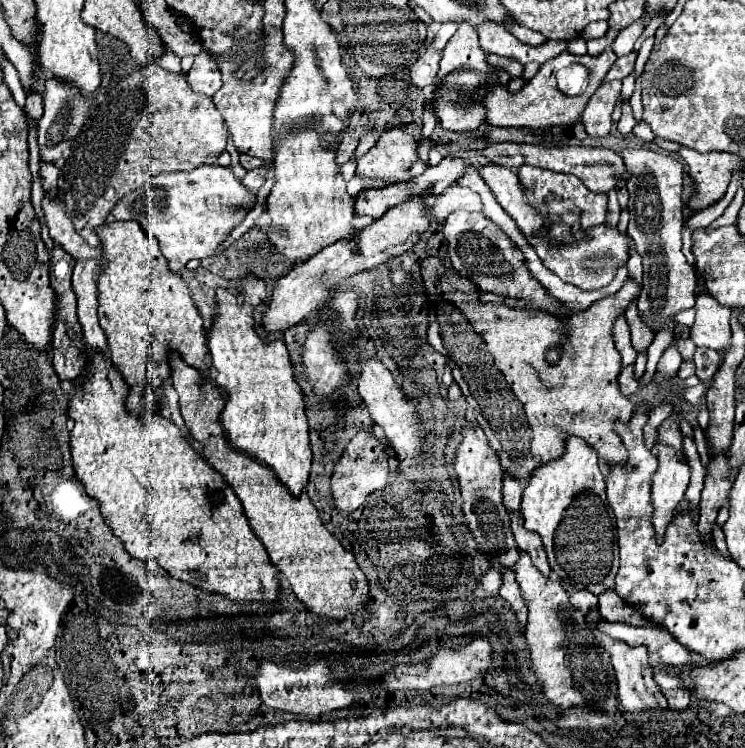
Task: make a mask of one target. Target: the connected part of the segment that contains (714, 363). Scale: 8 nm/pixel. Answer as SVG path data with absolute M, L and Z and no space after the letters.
M698 347L698 349L696 349L696 353L694 353L694 363L696 363L696 375L700 377L700 381L710 383L710 381L714 379L716 371L720 369L722 357L720 357L720 353L718 353L718 351Z

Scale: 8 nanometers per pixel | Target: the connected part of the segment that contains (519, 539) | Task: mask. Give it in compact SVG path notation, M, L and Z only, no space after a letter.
M510 511L510 519L512 519L512 533L514 533L518 549L526 551L532 557L534 567L538 567L538 571L542 571L548 577L550 565L548 565L548 559L546 559L546 553L544 553L544 547L542 547L542 539L538 537L538 533L528 531L524 527L524 521L522 521L520 513Z

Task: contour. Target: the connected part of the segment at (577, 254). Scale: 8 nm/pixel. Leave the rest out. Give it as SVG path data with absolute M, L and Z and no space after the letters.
M606 225L592 227L590 229L590 241L584 241L578 247L572 245L570 249L546 249L546 245L534 245L534 249L536 249L538 257L542 259L542 263L552 273L556 273L562 281L580 287L582 291L590 291L590 289L598 289L598 287L608 285L614 279L616 269L620 265L624 265L628 259L626 237L622 237L618 233L618 229L612 229Z

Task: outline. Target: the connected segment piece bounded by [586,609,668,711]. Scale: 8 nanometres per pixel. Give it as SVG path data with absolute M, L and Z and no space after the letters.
M590 609L588 615L586 615L586 621L590 623L590 631L594 633L594 637L600 641L600 647L606 649L606 653L610 655L610 661L612 661L612 667L616 671L616 681L618 681L618 699L620 699L620 705L624 711L640 711L640 709L650 709L650 707L660 707L660 709L666 709L668 703L666 703L666 697L664 693L660 693L656 681L654 681L654 675L652 675L652 667L648 663L648 649L646 645L638 645L638 647L630 647L626 645L624 641L618 641L618 639L612 639L608 637L604 631L600 631L598 623L602 623L604 619L600 617L600 611L598 609Z

